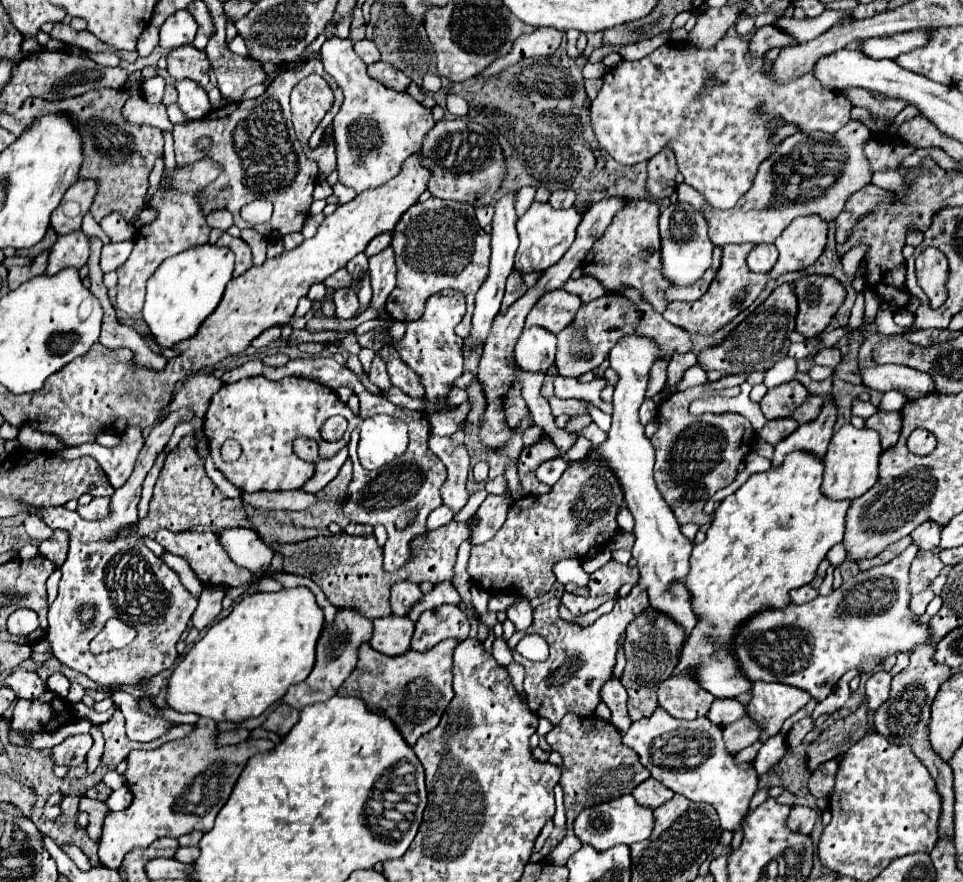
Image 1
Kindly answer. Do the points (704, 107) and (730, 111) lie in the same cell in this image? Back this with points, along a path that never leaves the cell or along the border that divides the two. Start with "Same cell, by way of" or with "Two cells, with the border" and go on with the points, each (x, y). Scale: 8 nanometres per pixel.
Same cell, by way of (720, 114)

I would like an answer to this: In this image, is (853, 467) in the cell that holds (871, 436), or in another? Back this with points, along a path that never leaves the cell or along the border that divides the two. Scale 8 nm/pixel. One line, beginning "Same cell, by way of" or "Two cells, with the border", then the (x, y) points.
Same cell, by way of (866, 455)

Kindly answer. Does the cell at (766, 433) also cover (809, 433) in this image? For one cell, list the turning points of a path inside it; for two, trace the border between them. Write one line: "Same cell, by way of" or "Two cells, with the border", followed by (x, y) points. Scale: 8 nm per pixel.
Two cells, with the border (774, 445), (777, 445), (781, 440), (783, 440), (783, 438), (790, 436), (800, 425)

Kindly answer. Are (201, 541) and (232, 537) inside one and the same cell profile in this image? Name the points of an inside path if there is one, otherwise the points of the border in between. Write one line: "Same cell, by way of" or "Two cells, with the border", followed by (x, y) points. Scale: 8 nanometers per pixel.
Two cells, with the border (218, 530), (218, 533), (221, 535), (221, 542), (229, 558), (236, 565), (250, 570), (254, 574), (254, 579)

